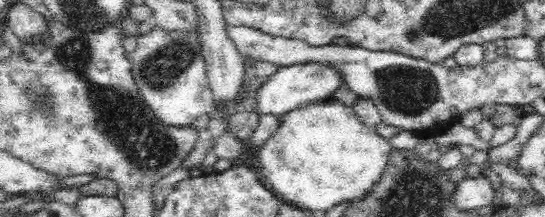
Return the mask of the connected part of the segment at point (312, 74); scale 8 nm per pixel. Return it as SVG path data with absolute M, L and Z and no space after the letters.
M308 61L308 63L298 63L288 67L280 66L280 69L259 89L257 114L259 116L262 113L282 115L309 103L332 100L335 91L342 85L344 85L342 74L336 70L335 65L327 61Z

